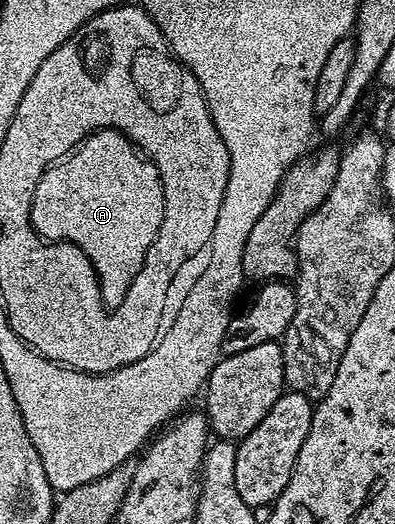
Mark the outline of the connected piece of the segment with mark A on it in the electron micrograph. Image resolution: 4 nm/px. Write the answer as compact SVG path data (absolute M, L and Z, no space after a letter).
M105 127L83 139L65 159L51 165L40 181L36 181L30 216L41 239L52 243L71 243L85 253L98 278L102 304L107 311L115 311L124 302L124 297L128 297L136 273L140 273L152 241L156 241L164 221L164 189L160 173L154 162L143 155L127 135Z

